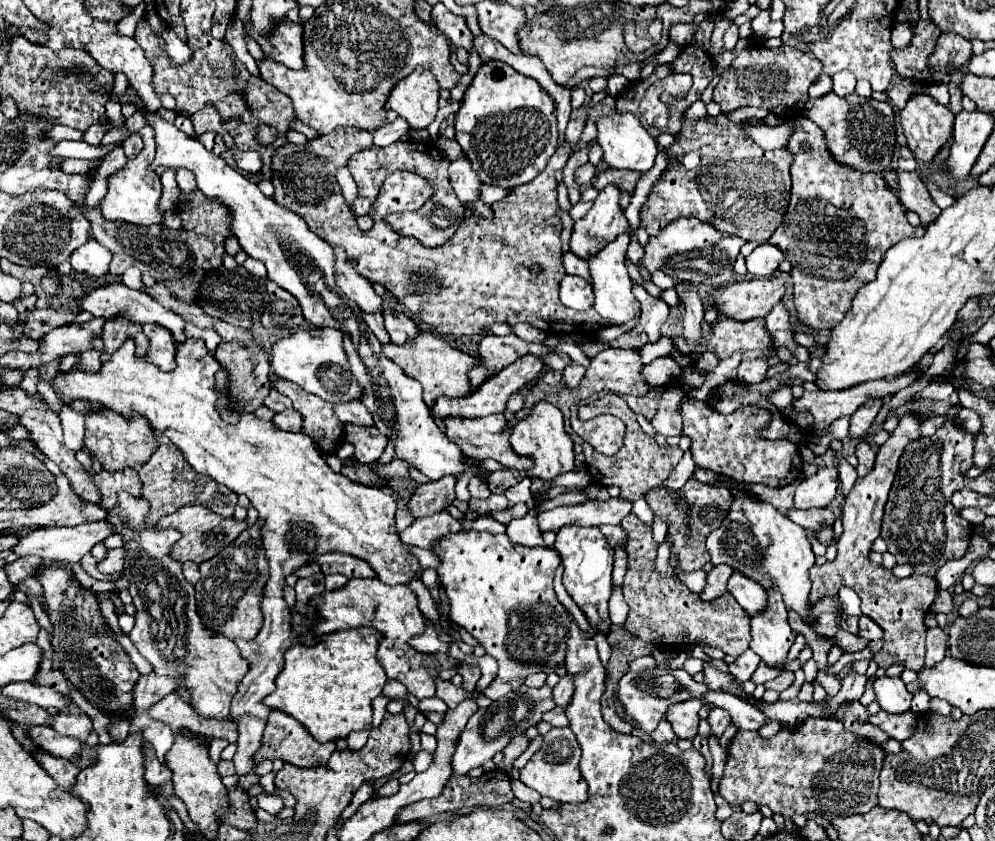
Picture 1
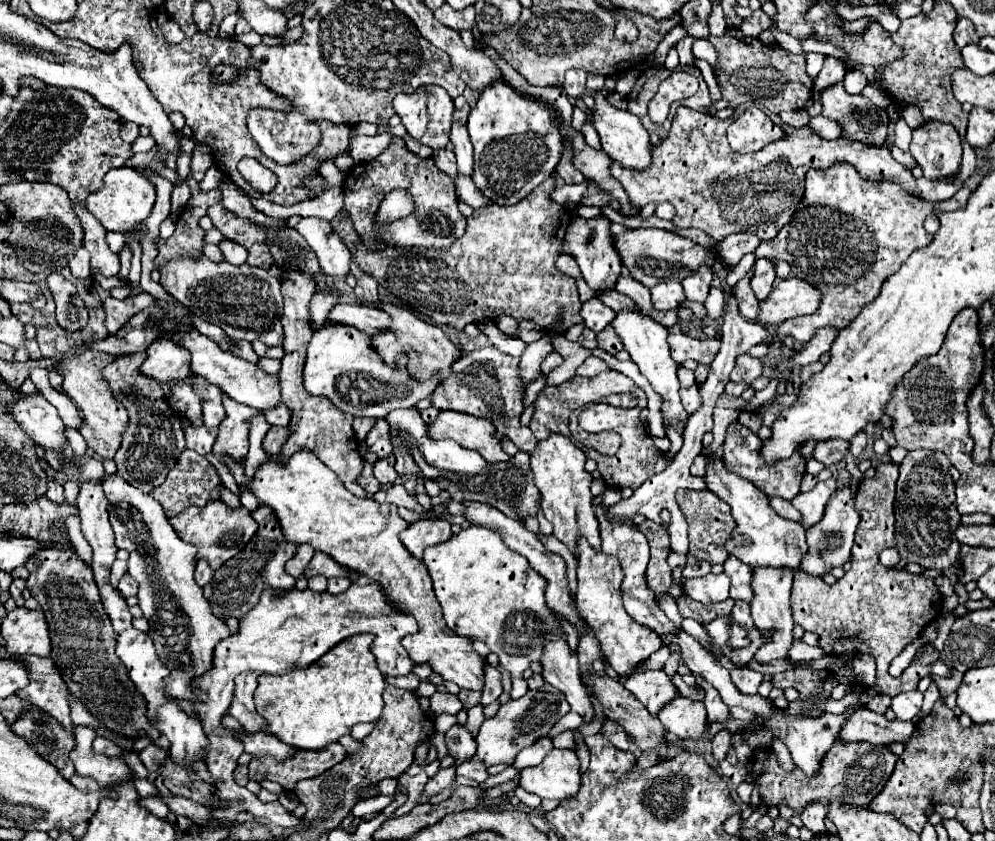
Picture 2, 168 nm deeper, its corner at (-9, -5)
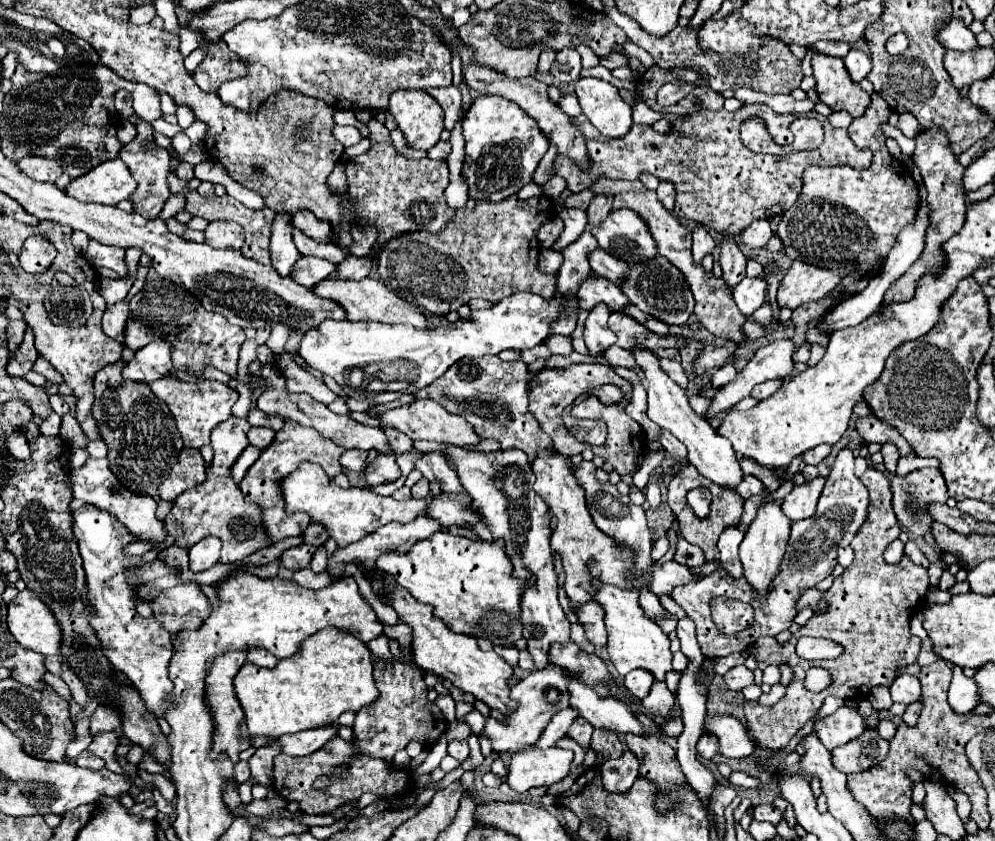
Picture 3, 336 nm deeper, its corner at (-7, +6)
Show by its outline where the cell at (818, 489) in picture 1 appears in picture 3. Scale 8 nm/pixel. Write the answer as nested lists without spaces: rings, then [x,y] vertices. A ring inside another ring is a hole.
[[[818,475],[812,481],[806,481],[802,485],[794,485],[794,489],[784,497],[784,503],[782,503],[784,515],[792,521],[812,517],[816,511],[816,503],[818,503],[818,497],[822,493],[824,481],[826,479]]]

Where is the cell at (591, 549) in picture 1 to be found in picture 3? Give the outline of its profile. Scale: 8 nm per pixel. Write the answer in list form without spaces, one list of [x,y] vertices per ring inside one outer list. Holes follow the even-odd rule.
[[[592,579],[596,587],[594,601],[604,607],[604,623],[608,629],[608,655],[620,675],[630,673],[632,669],[648,669],[656,681],[664,681],[664,675],[672,671],[672,653],[670,653],[670,639],[662,633],[662,629],[650,621],[638,605],[638,589],[620,589],[606,583],[598,583]]]

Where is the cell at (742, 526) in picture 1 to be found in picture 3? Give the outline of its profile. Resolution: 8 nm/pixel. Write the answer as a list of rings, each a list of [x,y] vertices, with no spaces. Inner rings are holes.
[[[636,343],[636,347],[632,347],[632,357],[638,363],[638,371],[642,371],[646,379],[648,417],[688,447],[688,461],[698,469],[702,477],[710,479],[720,487],[736,489],[742,483],[744,473],[736,459],[736,453],[732,451],[732,443],[728,443],[728,439],[724,439],[722,435],[716,435],[716,429],[712,429],[704,417],[692,411],[686,391],[680,389],[672,379],[668,379],[668,375],[664,375],[664,369],[660,367],[660,357],[654,351],[644,349],[640,343]]]

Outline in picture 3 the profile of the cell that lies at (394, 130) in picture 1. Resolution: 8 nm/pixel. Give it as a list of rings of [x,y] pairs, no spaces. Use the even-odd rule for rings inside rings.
[[[336,125],[332,133],[334,133],[334,137],[336,137],[344,147],[352,147],[352,145],[356,145],[356,143],[362,141],[362,133],[360,133],[356,127],[340,127],[340,125]]]

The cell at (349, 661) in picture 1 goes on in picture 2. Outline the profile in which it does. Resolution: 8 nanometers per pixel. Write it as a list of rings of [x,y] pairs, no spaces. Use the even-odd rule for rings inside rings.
[[[356,634],[350,636],[338,646],[330,648],[318,662],[314,662],[310,668],[304,670],[292,670],[284,676],[274,674],[262,674],[258,678],[258,690],[256,690],[256,710],[258,714],[268,722],[266,730],[268,734],[274,734],[278,740],[292,748],[300,750],[320,750],[328,746],[330,742],[336,742],[340,736],[350,734],[352,726],[358,722],[376,722],[382,714],[384,702],[382,702],[382,690],[384,690],[384,676],[376,666],[376,658],[370,652],[370,642],[374,640],[374,634]]]

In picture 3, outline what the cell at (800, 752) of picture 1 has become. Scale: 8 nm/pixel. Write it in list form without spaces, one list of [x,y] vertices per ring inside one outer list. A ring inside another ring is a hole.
[[[866,729],[858,739],[852,739],[852,743],[832,749],[832,763],[838,771],[852,775],[880,763],[880,759],[888,755],[888,747],[888,741],[882,739],[876,729]]]

